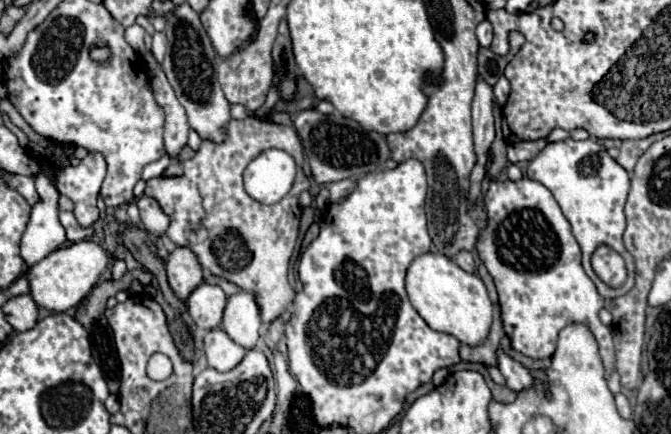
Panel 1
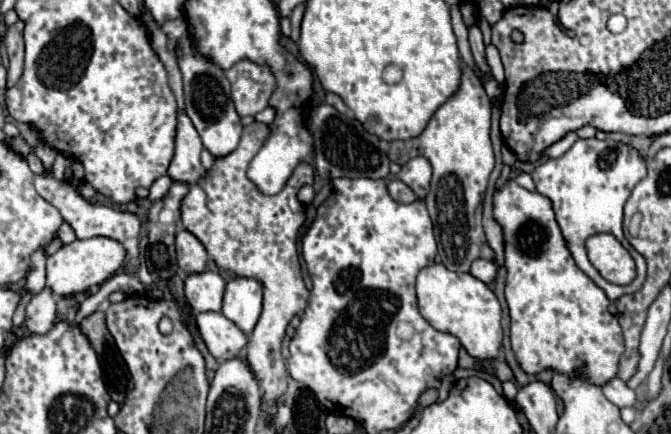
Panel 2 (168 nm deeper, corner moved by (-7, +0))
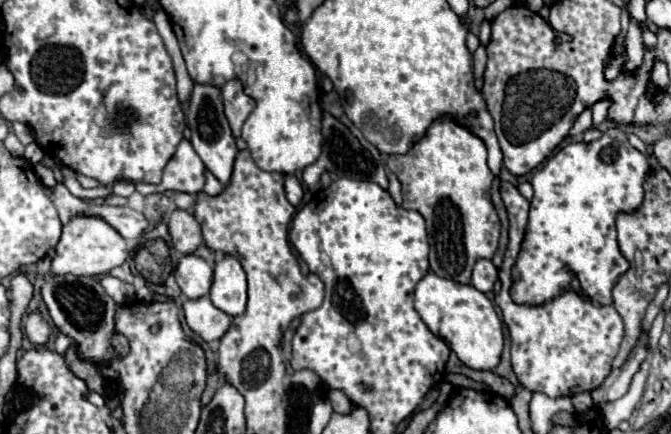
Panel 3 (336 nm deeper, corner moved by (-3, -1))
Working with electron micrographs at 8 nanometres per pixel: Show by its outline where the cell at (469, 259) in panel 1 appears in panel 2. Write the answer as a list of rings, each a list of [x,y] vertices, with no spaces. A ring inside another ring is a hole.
[[[476,259],[476,261],[472,263],[470,273],[472,273],[476,279],[480,279],[482,283],[490,285],[490,283],[494,281],[494,277],[496,277],[496,263],[494,263],[494,261],[486,261],[486,259]]]

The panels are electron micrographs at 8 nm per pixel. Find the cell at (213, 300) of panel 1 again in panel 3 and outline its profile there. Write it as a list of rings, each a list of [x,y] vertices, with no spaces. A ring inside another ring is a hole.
[[[190,254],[190,256],[180,258],[174,276],[182,294],[188,300],[198,300],[210,294],[214,270],[208,266],[206,260]]]

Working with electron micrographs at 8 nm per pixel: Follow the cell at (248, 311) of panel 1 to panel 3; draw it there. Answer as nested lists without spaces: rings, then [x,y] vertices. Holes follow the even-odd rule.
[[[224,256],[216,262],[210,300],[218,310],[230,314],[232,318],[246,312],[248,280],[242,264],[236,258]]]

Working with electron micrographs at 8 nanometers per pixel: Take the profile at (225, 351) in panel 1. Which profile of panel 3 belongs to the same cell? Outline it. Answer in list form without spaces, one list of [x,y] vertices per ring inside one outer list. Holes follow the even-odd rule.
[[[210,298],[186,300],[184,316],[186,316],[186,322],[192,328],[192,332],[196,332],[204,342],[220,340],[232,324],[232,316],[228,316],[226,312],[220,312],[210,302]]]

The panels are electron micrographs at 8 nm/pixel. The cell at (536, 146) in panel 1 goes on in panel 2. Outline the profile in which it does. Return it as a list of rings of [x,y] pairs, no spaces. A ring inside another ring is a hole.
[[[568,133],[568,135],[562,137],[558,143],[554,143],[552,147],[548,147],[548,149],[544,151],[544,157],[560,157],[560,155],[564,155],[576,141],[578,141],[578,135],[576,135],[576,133]]]

